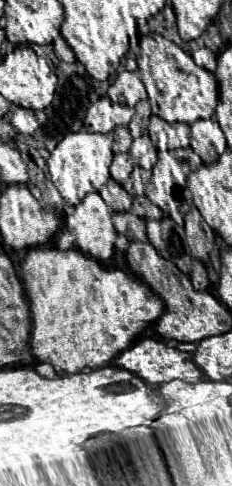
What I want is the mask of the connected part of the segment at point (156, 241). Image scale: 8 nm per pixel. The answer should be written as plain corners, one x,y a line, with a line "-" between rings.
145,220
147,224
147,236
149,236
149,242
159,248
161,246
161,224
157,220

